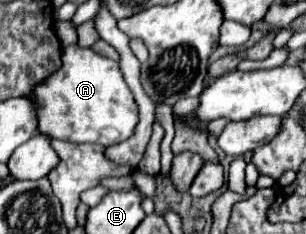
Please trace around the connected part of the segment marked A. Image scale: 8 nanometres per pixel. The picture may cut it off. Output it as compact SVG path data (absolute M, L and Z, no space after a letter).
M78 43L64 49L60 71L40 83L32 97L38 103L38 131L54 139L108 147L130 139L138 125L138 105L122 77L118 61L78 47Z

